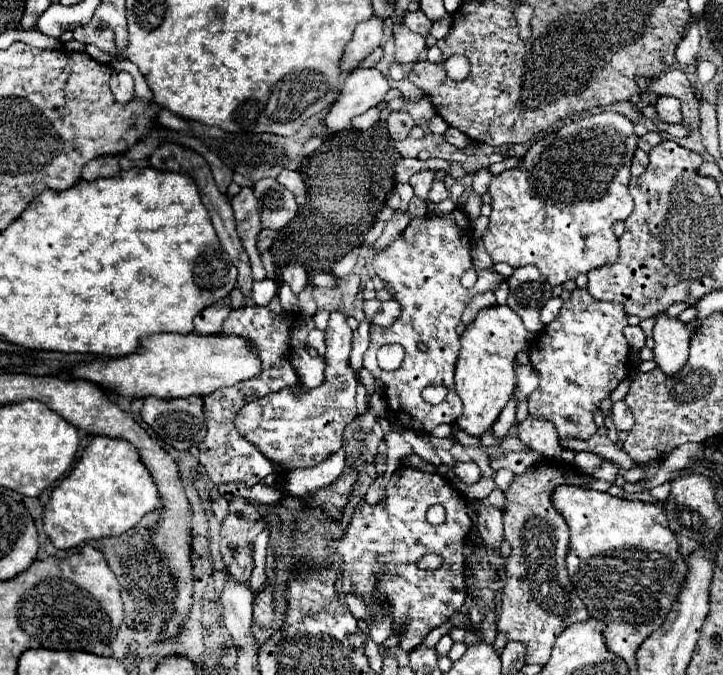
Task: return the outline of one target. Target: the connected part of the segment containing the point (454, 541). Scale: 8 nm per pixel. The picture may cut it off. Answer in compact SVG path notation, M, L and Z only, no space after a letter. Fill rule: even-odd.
M408 465L398 467L388 485L386 485L386 499L374 505L362 499L354 513L346 533L340 539L330 541L330 549L340 557L342 567L342 583L340 589L344 595L354 595L362 599L368 609L376 615L376 621L382 621L386 615L392 619L392 633L400 639L400 649L412 651L422 643L422 639L442 623L446 623L454 613L460 611L466 591L464 591L464 541L472 531L472 519L466 511L466 499L458 495L458 491L438 473L426 473ZM432 505L442 505L446 509L446 521L442 525L430 525L426 519L426 511ZM428 553L438 553L444 563L434 569L426 571L418 567L418 559Z

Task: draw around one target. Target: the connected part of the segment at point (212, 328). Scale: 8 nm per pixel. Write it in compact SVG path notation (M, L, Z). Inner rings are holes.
M220 299L210 307L202 309L198 317L194 317L194 329L200 335L214 335L222 331L222 323L230 313L230 299Z

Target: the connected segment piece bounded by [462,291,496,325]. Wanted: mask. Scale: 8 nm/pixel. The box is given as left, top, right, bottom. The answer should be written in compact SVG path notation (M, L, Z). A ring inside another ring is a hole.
M486 291L486 293L482 293L482 295L476 295L476 297L470 301L470 305L466 307L466 313L462 315L462 323L464 323L464 325L470 325L482 309L488 309L488 307L494 307L494 305L496 305L494 293Z

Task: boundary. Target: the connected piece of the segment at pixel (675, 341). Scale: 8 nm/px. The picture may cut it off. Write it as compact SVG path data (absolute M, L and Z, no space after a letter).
M664 313L656 317L654 325L654 363L666 375L674 377L688 361L690 335L682 321L670 319Z

